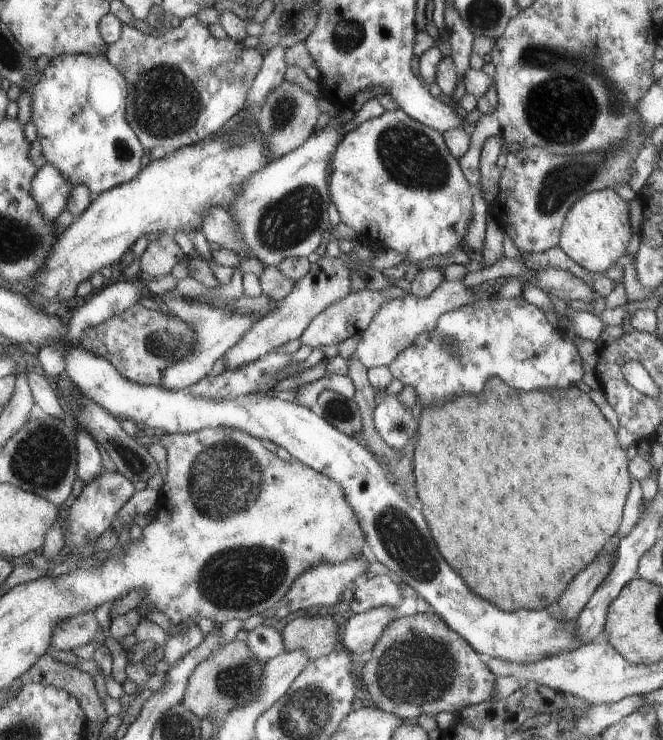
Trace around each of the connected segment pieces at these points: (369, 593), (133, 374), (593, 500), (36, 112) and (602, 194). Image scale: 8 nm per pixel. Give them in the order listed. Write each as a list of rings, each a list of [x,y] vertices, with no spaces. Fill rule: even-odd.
[[[374,574],[369,576],[364,584],[353,588],[352,600],[348,604],[346,613],[363,613],[380,605],[398,608],[403,599],[398,581],[392,574]]]
[[[139,302],[120,314],[91,326],[81,338],[81,347],[104,357],[119,369],[122,376],[141,385],[160,385],[163,372],[188,356],[193,350],[195,334],[191,324],[173,314],[162,314]]]
[[[492,377],[487,382],[488,388],[484,388],[480,396],[468,394],[462,398],[456,397],[456,400],[448,401],[441,407],[424,407],[421,410],[420,426],[417,427],[417,443],[411,453],[412,464],[416,466],[414,478],[416,478],[417,496],[422,500],[421,511],[427,523],[432,524],[431,535],[435,537],[444,560],[447,560],[448,564],[459,573],[472,592],[506,612],[518,609],[552,608],[560,595],[570,586],[571,580],[598,556],[606,540],[612,534],[616,534],[620,526],[622,508],[630,492],[626,450],[618,446],[619,440],[616,440],[614,428],[604,418],[600,408],[588,398],[588,394],[578,390],[577,386],[568,390],[524,392],[524,390],[512,390],[498,377]]]
[[[106,56],[52,57],[30,95],[30,122],[37,128],[44,161],[56,166],[68,184],[85,185],[94,199],[135,179],[143,170],[145,149],[127,121],[127,81]]]
[[[612,187],[588,192],[567,213],[558,245],[582,268],[595,274],[604,274],[628,248],[632,236],[630,218],[628,204],[612,190]]]

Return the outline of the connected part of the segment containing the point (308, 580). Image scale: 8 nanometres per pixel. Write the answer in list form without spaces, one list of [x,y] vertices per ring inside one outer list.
[[[362,554],[360,557],[353,557],[350,560],[338,563],[337,565],[325,565],[320,563],[314,568],[303,572],[298,579],[292,583],[290,590],[282,599],[277,603],[278,609],[276,610],[277,620],[287,620],[292,612],[298,612],[298,610],[306,610],[306,606],[332,606],[336,600],[338,600],[338,594],[346,588],[346,584],[350,584],[356,576],[363,574],[368,568],[368,564],[372,557],[370,554]]]

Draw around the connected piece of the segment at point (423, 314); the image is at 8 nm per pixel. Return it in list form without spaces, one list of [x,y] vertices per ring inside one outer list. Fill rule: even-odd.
[[[446,280],[428,296],[420,298],[406,294],[386,301],[372,317],[370,324],[360,333],[360,341],[354,356],[366,368],[388,366],[405,348],[415,345],[415,338],[421,332],[433,331],[441,314],[471,303],[473,300],[472,288],[466,288],[463,280],[456,282]]]

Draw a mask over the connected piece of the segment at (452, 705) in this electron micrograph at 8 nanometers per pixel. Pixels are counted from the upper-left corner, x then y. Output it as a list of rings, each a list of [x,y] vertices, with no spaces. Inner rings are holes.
[[[434,612],[417,613],[390,622],[373,646],[370,660],[361,667],[360,679],[376,707],[401,719],[416,720],[421,714],[435,717],[442,711],[457,714],[464,707],[494,700],[496,696],[495,673],[482,662],[475,647]]]

